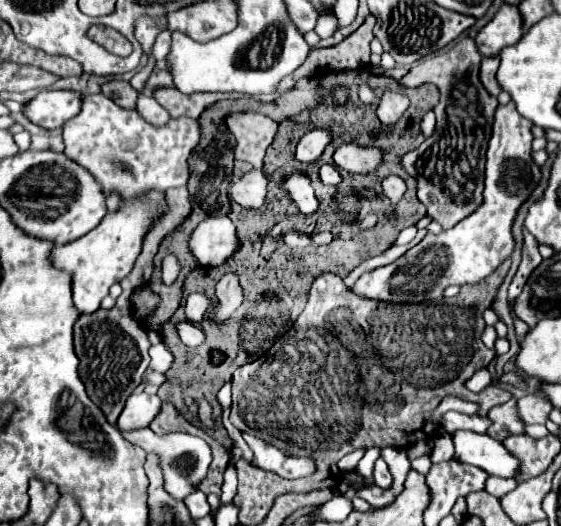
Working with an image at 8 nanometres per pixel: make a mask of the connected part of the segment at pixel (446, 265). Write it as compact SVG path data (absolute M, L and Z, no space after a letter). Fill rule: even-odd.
M513 103L499 105L495 111L493 133L487 147L487 177L483 205L453 229L439 235L425 235L421 243L409 249L401 259L391 265L379 267L361 275L353 291L391 303L423 303L443 297L449 285L473 285L489 277L515 249L511 233L519 207L529 199L531 191L541 181L541 169L531 157L533 121L521 117Z

